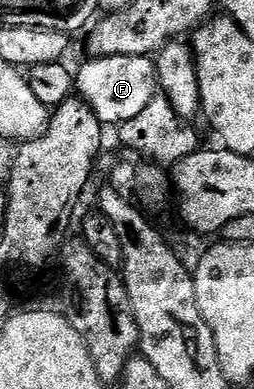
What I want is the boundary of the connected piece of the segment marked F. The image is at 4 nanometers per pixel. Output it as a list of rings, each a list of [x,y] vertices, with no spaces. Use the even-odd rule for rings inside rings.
[[[95,57],[76,70],[75,89],[82,101],[90,105],[102,126],[120,127],[127,119],[135,119],[151,99],[158,96],[157,66],[153,57]]]

